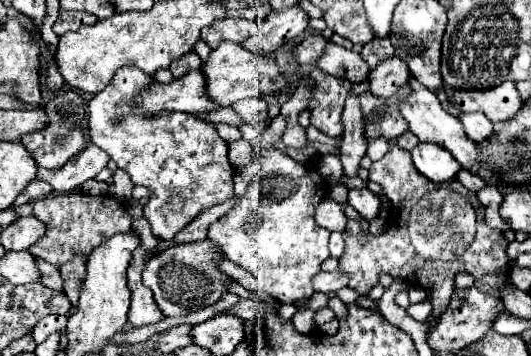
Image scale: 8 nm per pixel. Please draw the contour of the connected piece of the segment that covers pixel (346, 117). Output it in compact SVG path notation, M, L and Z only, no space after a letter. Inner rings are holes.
M348 93L342 121L344 121L344 135L342 135L344 143L340 147L340 161L344 165L342 177L356 177L360 169L360 161L368 149L366 131L364 131L364 115L360 109L358 95Z

